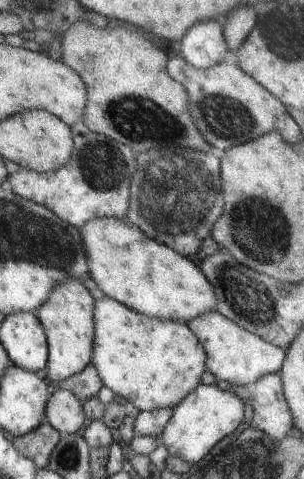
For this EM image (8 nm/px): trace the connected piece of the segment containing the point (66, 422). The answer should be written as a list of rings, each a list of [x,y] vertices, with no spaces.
[[[53,388],[45,407],[46,419],[60,435],[76,434],[88,423],[83,403],[70,390]]]

